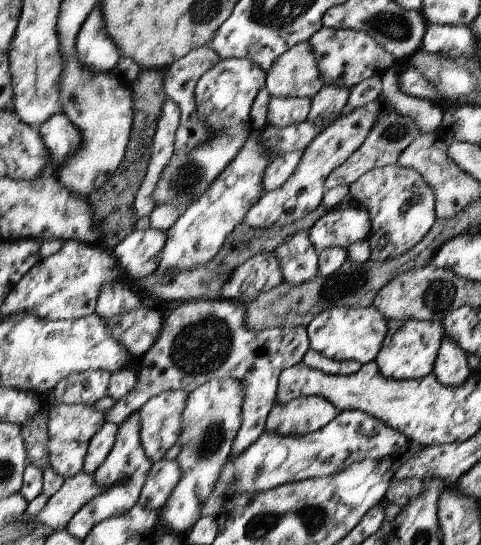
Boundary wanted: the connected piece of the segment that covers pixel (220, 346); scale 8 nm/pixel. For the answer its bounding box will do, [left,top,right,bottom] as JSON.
[104,297,311,457]

